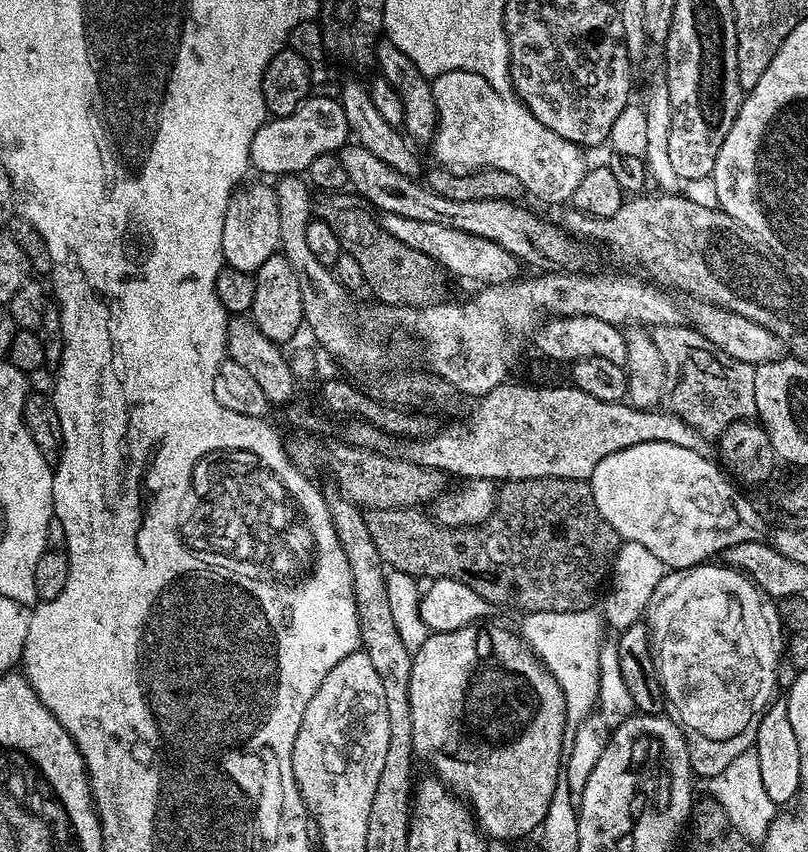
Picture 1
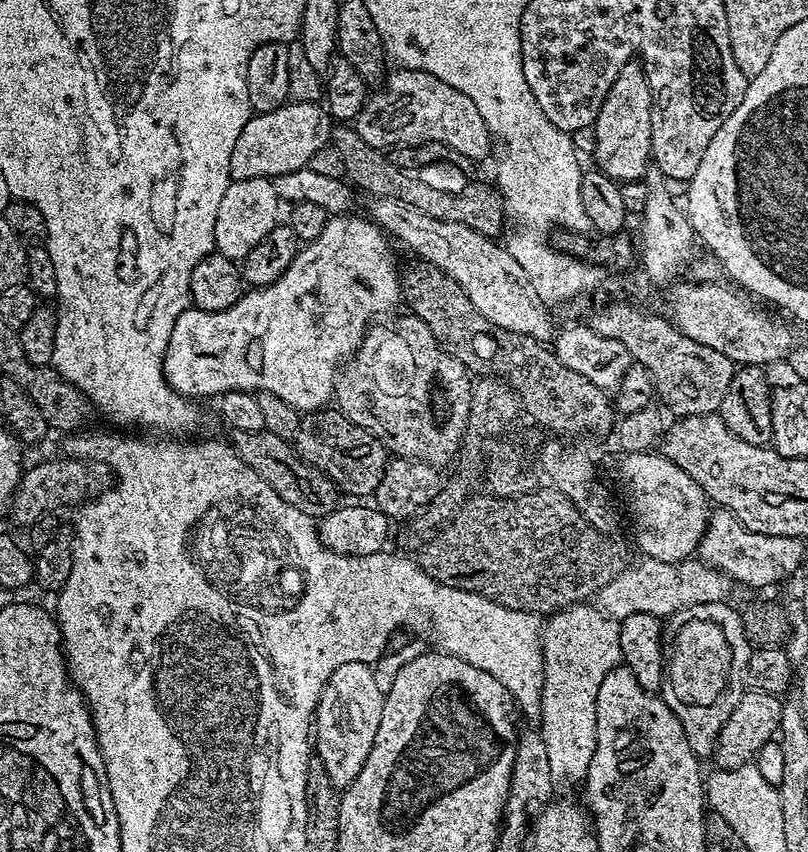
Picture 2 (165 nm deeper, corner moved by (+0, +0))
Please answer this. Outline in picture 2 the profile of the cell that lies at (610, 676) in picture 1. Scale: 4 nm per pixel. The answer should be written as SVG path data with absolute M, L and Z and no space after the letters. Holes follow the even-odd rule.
M591 603L573 604L557 612L543 633L544 697L541 699L541 723L538 725L546 742L546 758L550 758L550 774L557 785L579 785L588 775L596 745L596 699L602 682L621 663L620 626Z

